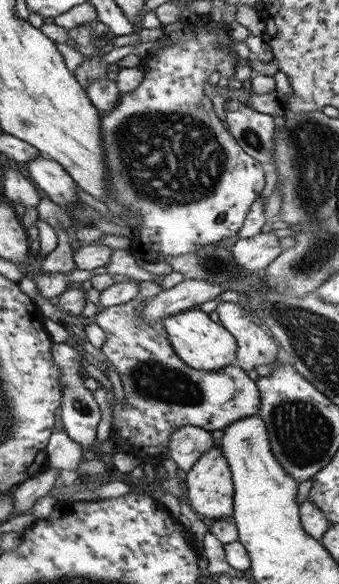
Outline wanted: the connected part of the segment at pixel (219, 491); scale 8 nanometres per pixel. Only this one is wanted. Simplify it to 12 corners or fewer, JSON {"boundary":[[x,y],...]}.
{"boundary":[[218,445],[185,475],[185,495],[206,523],[233,514],[231,474]]}

